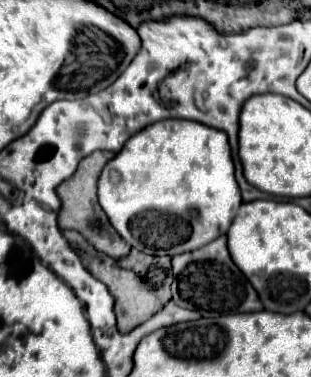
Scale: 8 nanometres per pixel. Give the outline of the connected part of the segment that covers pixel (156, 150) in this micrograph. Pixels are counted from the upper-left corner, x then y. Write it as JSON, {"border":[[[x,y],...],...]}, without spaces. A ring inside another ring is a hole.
{"border":[[[159,120],[133,134],[99,176],[99,204],[121,238],[145,254],[177,256],[227,234],[241,204],[227,134],[193,120]]]}

